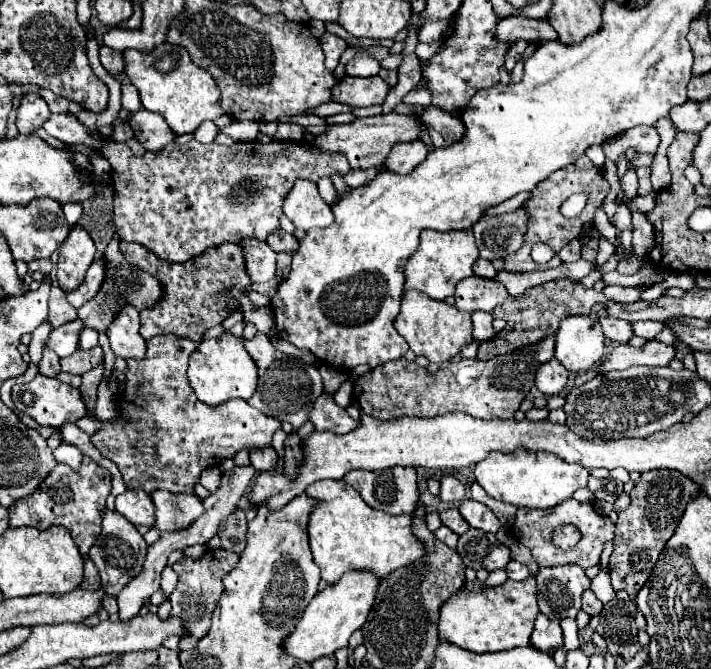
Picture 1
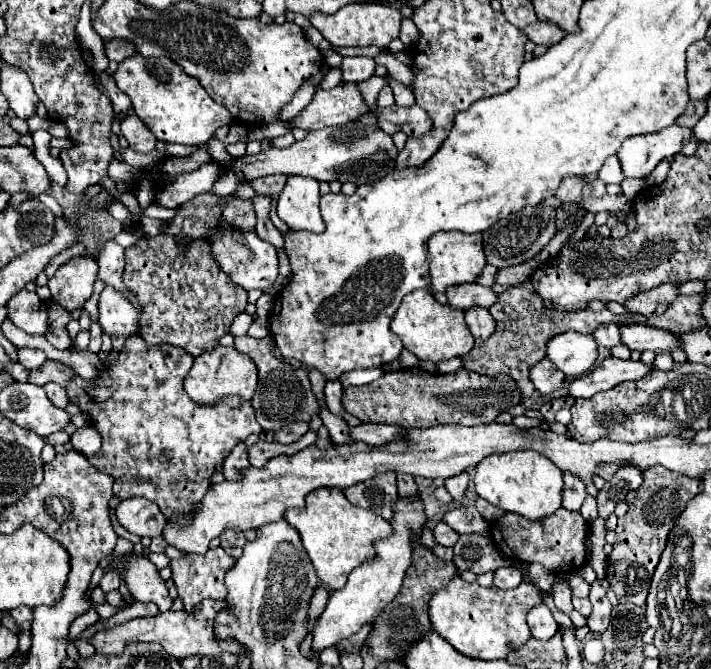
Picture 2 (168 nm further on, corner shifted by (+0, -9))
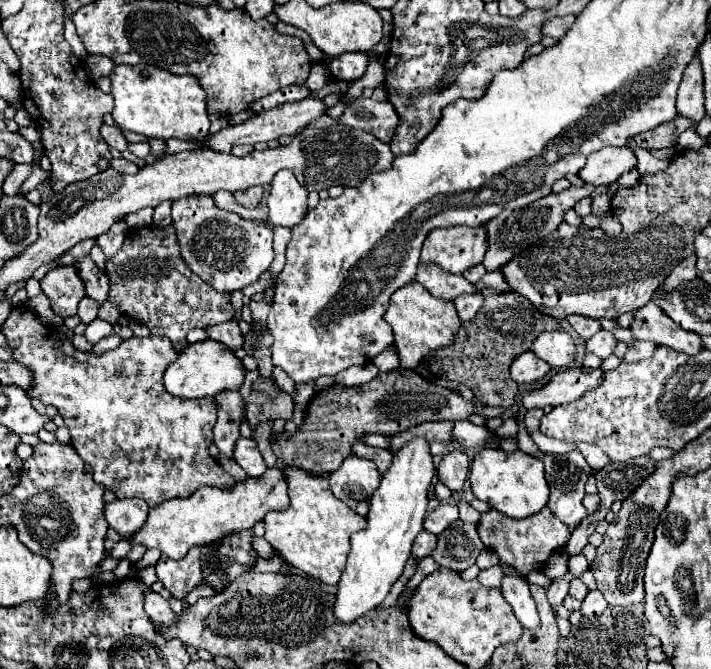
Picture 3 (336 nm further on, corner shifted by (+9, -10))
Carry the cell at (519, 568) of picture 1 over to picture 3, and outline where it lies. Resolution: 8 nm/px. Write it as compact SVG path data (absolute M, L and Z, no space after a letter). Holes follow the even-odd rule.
M491 566L483 572L479 572L477 576L479 584L483 584L485 588L493 588L493 586L501 586L501 580L503 580L503 570L499 566Z

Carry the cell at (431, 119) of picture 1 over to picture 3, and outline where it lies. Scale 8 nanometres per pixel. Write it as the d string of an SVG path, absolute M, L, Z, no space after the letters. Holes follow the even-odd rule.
M355 98L349 102L349 108L341 116L341 122L351 128L371 132L381 142L389 142L399 124L399 114L389 100L375 102L371 98Z

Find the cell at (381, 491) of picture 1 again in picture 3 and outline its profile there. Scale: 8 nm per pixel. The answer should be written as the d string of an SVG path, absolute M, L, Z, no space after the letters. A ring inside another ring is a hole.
M357 456L345 458L341 468L329 474L331 492L361 516L367 516L371 496L375 488L379 488L379 482L381 474L377 472L375 464Z

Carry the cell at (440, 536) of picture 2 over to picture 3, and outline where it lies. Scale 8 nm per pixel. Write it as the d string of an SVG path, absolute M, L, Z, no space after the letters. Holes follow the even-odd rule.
M423 530L417 534L415 538L415 544L413 544L413 554L417 558L423 558L423 556L429 556L433 550L435 550L435 544L437 544L437 536Z

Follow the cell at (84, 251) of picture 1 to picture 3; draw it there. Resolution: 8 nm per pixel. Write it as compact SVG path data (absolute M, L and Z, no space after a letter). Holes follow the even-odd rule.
M57 266L41 280L41 290L49 298L51 308L61 318L75 316L77 304L85 298L85 284L75 266Z

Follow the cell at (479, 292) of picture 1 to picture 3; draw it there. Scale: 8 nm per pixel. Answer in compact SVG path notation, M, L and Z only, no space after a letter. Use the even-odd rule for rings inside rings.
M419 264L419 272L417 272L417 282L423 284L433 296L437 296L441 300L455 300L461 294L479 292L463 276L443 272L441 268L423 268L421 264Z

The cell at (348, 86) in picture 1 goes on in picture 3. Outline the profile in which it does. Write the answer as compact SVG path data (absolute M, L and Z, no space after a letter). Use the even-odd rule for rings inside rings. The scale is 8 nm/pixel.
M305 98L305 100L299 100L299 102L287 102L283 106L277 106L277 108L271 108L267 112L261 112L259 116L253 116L251 120L243 122L243 124L237 124L237 126L227 126L223 128L221 132L217 134L209 134L205 140L205 144L209 144L211 150L217 150L217 152L229 152L235 144L257 144L257 142L269 142L269 140L277 140L281 138L283 134L287 136L295 136L299 134L303 128L307 128L313 120L321 118L323 114L327 114L327 106L323 100L319 98Z

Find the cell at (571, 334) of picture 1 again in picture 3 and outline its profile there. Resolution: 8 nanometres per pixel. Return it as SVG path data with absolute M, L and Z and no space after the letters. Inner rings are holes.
M565 330L541 332L535 338L531 352L535 352L541 360L545 360L555 370L569 366L577 356L575 342L569 336L569 332L565 332Z

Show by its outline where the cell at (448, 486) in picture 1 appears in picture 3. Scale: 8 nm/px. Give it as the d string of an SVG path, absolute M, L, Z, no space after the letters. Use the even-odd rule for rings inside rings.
M453 450L449 452L437 468L437 478L443 482L451 492L459 492L469 474L469 458L465 452Z

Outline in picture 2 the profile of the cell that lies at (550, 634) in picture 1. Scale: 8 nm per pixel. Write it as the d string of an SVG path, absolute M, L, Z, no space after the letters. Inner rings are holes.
M540 603L540 605L532 607L532 611L528 611L528 625L530 625L532 637L540 639L540 641L550 639L558 631L558 623L554 621L550 609L544 603Z

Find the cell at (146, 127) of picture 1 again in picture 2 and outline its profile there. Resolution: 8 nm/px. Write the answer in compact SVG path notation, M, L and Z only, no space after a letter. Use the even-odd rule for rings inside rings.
M136 115L126 117L120 123L120 133L128 141L130 149L140 151L140 153L150 153L158 143L158 139L144 127L144 123L140 119L136 119Z

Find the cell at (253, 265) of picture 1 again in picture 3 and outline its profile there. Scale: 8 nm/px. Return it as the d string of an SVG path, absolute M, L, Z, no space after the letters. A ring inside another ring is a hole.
M211 196L175 200L171 216L185 264L219 292L243 290L257 282L273 262L273 234L269 224L245 220L235 212L219 210Z

